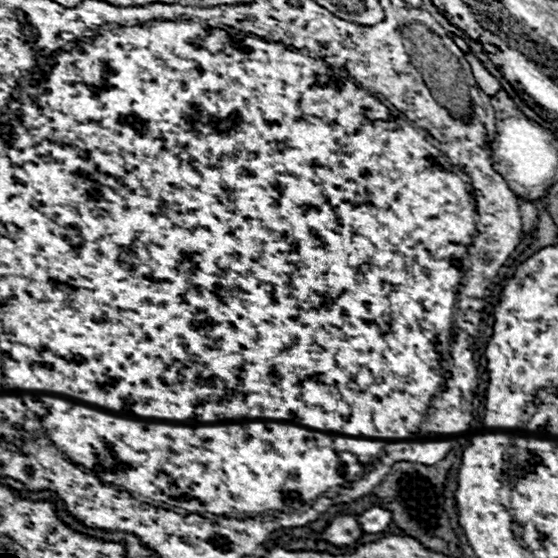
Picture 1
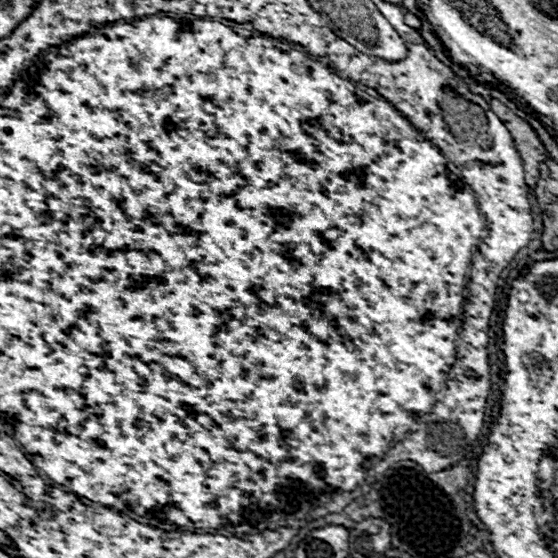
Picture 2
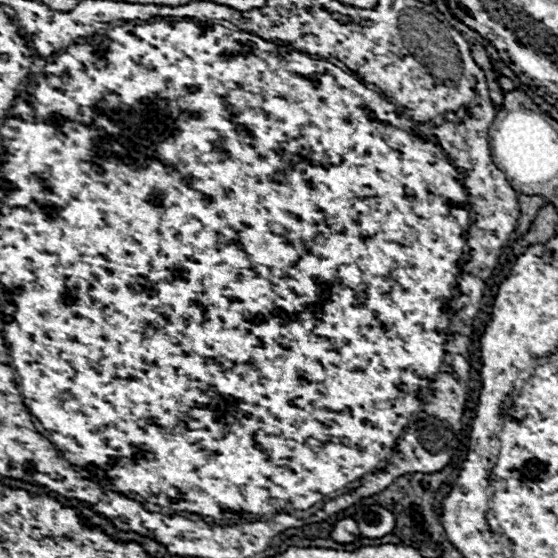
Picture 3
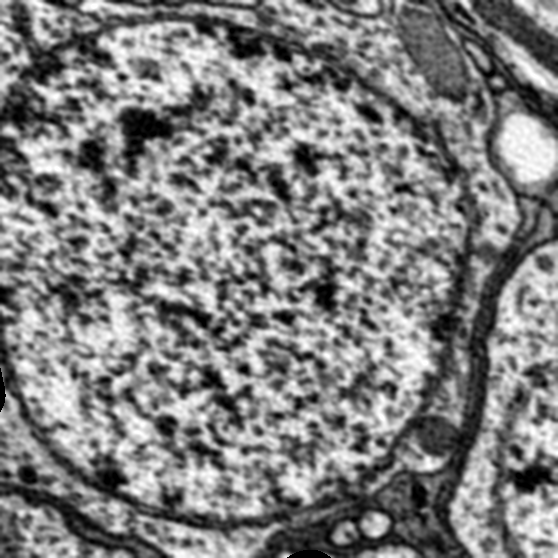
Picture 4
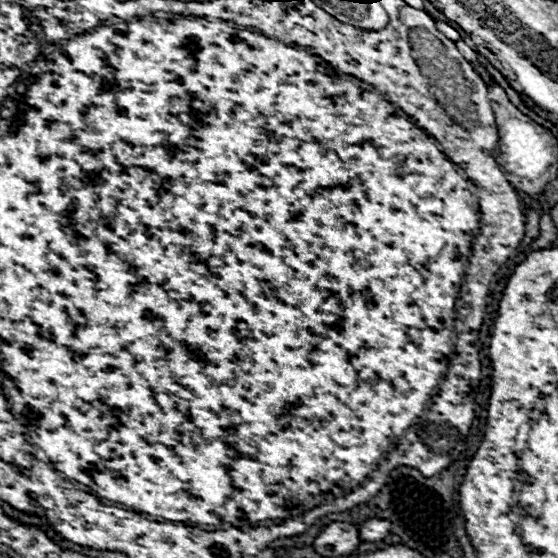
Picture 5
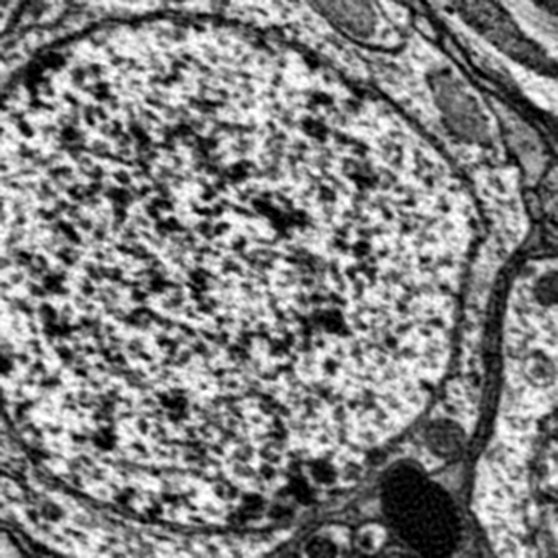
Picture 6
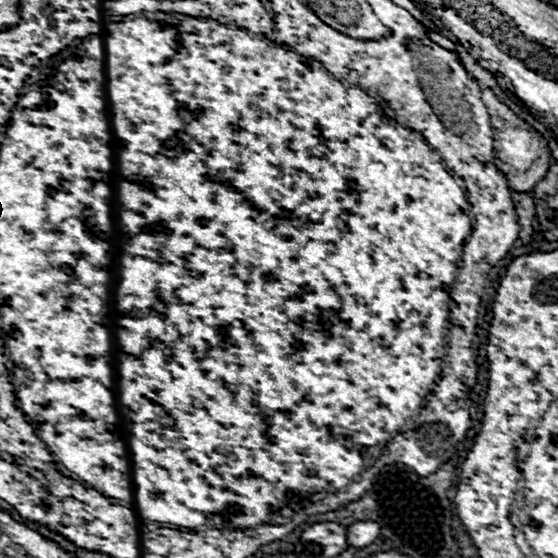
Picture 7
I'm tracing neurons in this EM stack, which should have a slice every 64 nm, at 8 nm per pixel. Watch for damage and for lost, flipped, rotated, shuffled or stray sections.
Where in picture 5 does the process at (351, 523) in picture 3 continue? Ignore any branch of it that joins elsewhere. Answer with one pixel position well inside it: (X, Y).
(336, 540)

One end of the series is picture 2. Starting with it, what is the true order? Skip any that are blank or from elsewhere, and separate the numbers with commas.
2, 6, 7, 5, 1, 4, 3

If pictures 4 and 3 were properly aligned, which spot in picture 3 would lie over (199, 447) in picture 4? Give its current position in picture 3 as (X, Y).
(199, 447)

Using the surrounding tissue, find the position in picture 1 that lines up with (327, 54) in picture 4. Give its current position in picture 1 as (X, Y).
(327, 57)

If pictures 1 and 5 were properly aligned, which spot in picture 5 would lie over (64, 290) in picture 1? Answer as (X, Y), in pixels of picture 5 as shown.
(65, 281)

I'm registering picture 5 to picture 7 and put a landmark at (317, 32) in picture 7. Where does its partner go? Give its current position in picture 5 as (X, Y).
(328, 32)

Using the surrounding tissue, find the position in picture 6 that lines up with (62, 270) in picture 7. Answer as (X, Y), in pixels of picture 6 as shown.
(41, 271)

